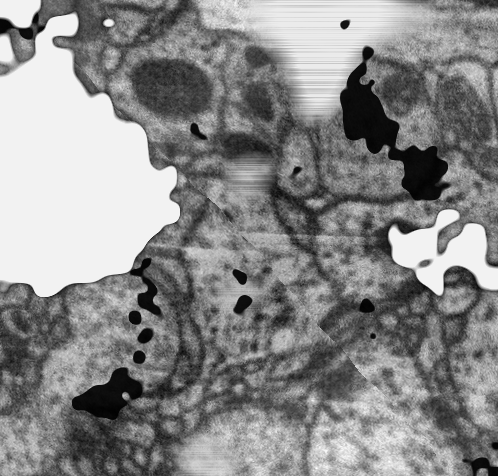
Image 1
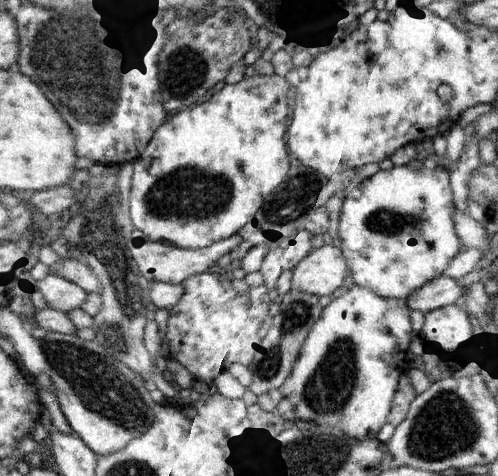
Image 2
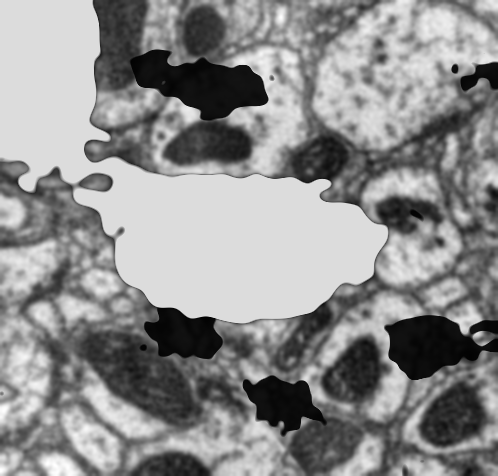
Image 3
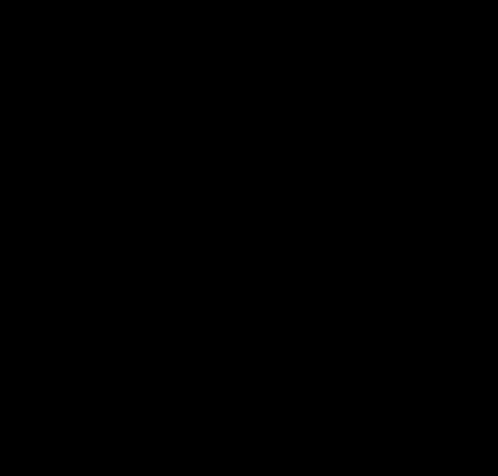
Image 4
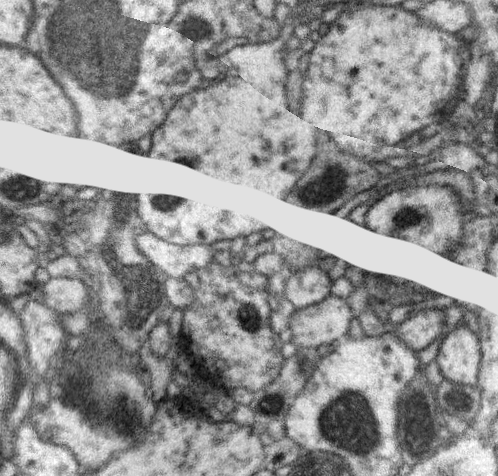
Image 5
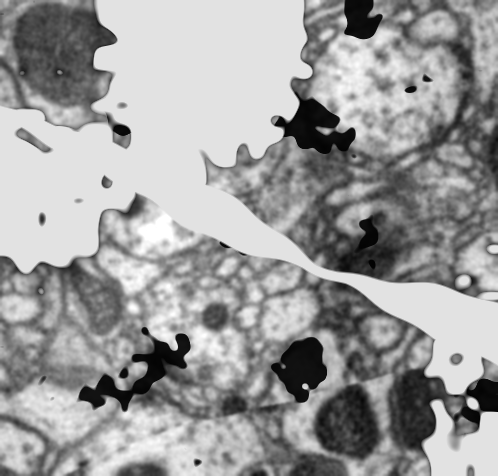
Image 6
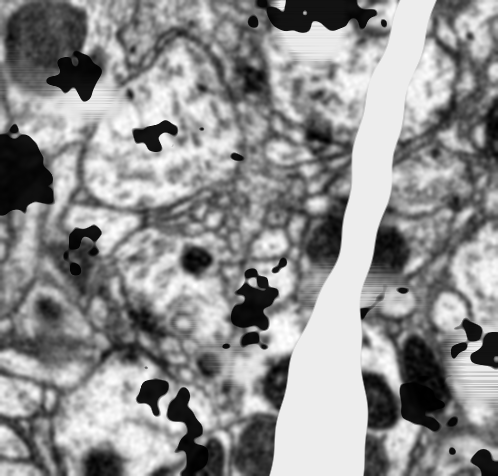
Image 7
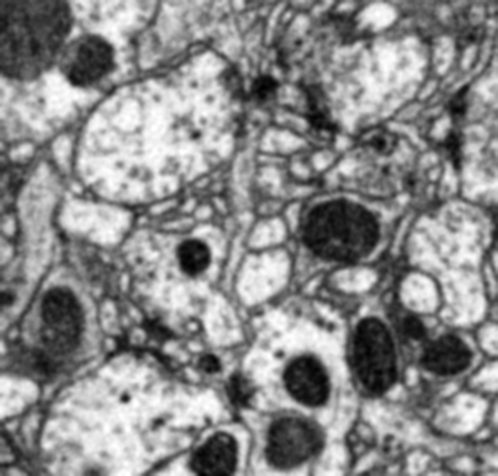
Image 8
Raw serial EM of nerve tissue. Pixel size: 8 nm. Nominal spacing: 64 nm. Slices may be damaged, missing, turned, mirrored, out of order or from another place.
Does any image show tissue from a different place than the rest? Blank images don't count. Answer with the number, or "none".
1

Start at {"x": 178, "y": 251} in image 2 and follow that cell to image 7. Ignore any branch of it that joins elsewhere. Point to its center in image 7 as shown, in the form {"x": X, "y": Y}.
{"x": 109, "y": 228}

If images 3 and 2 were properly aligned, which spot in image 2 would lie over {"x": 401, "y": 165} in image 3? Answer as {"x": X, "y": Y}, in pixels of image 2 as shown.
{"x": 394, "y": 175}

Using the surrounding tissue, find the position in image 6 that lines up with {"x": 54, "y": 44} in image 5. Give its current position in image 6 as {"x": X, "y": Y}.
{"x": 21, "y": 52}

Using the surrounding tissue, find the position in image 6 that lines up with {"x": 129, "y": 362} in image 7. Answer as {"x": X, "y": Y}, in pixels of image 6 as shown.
{"x": 147, "y": 404}

